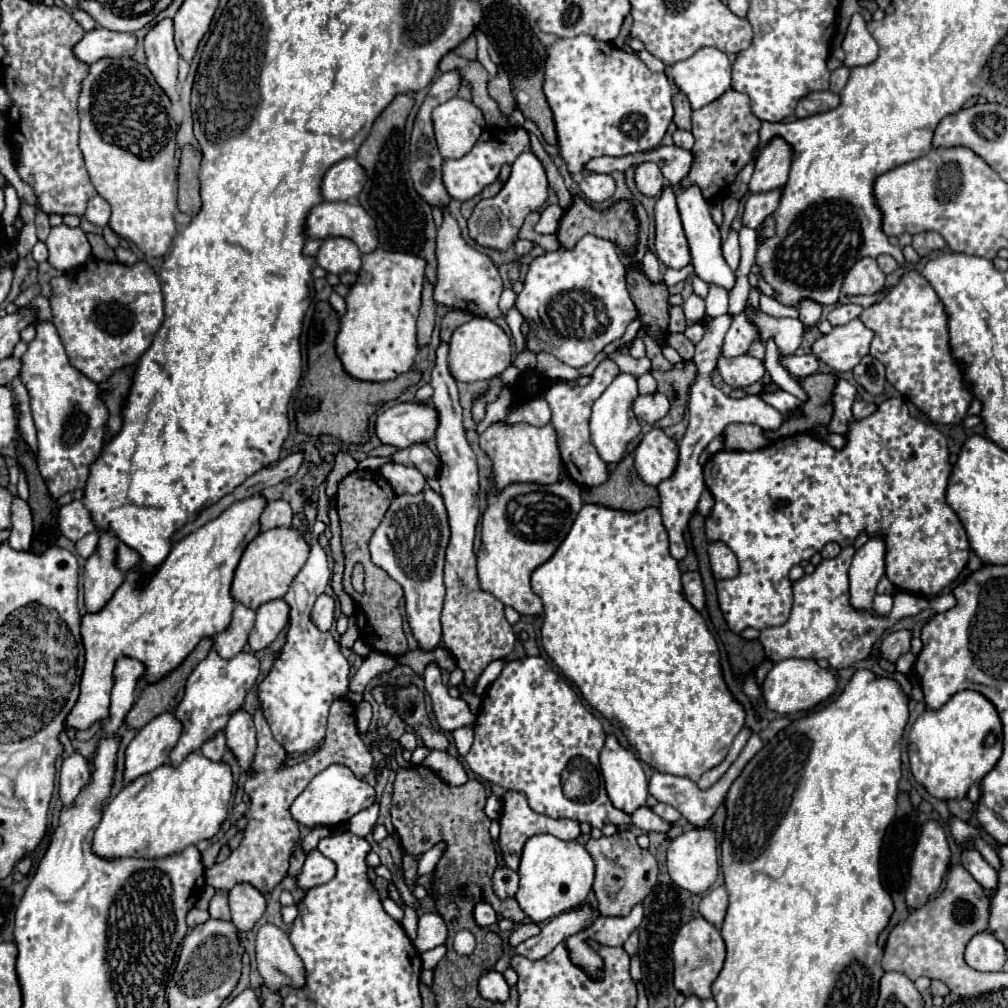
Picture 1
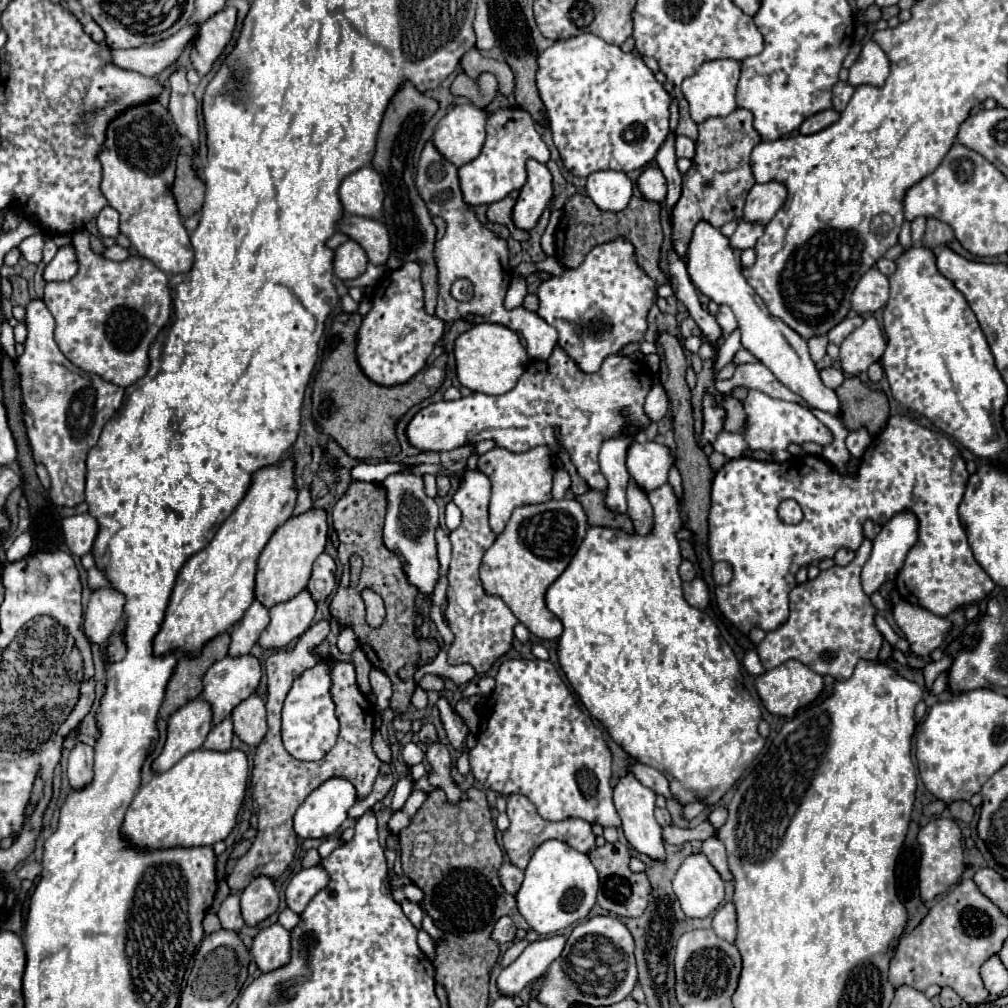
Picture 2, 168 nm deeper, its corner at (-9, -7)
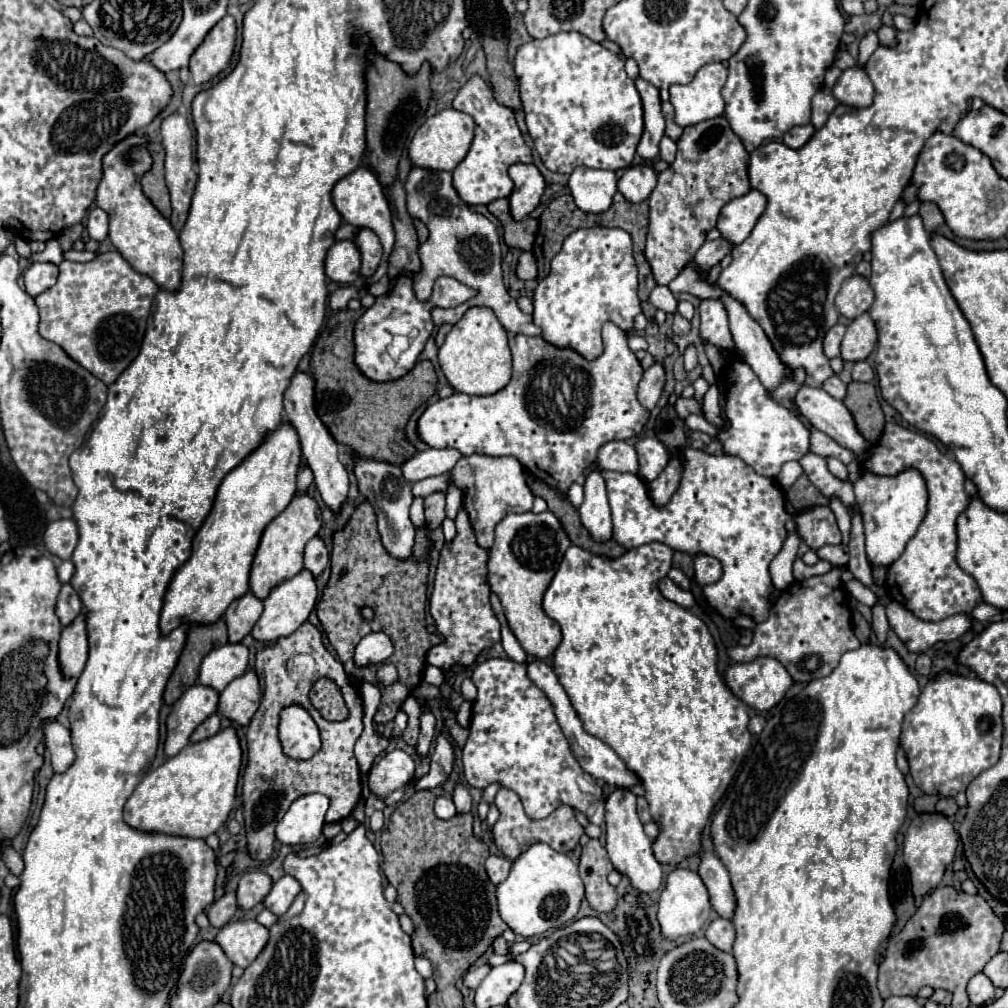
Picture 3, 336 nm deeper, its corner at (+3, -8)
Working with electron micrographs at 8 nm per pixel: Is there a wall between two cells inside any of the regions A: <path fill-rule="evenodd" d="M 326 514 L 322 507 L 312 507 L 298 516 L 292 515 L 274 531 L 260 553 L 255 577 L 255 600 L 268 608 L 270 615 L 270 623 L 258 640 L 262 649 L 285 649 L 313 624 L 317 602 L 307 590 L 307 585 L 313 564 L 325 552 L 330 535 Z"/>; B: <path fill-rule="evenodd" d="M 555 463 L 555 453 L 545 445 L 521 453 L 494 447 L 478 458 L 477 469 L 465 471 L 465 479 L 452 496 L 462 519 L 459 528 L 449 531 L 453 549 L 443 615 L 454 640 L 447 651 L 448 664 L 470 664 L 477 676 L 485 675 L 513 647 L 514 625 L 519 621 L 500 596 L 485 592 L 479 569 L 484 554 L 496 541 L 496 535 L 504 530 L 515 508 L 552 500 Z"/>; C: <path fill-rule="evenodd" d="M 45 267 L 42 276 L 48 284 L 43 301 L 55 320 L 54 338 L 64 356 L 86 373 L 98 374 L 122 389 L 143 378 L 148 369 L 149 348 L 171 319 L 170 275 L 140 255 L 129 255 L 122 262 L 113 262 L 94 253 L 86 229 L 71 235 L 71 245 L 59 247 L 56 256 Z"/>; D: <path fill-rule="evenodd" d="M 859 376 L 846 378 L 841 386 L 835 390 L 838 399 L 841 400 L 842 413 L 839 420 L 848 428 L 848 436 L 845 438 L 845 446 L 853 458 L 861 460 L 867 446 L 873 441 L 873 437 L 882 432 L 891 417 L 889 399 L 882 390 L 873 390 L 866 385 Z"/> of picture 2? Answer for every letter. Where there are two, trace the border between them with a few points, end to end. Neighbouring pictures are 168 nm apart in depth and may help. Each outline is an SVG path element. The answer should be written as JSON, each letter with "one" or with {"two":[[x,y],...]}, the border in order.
{"A":{"two":[[306,588],[304,587],[292,597],[268,608]]},"B":{"two":[[477,468],[490,482],[488,524],[497,534]]},"C":{"two":[[72,244],[77,261],[75,273],[68,279],[50,281],[48,283]]},"D":{"two":[[848,431],[863,427],[872,437]]}}

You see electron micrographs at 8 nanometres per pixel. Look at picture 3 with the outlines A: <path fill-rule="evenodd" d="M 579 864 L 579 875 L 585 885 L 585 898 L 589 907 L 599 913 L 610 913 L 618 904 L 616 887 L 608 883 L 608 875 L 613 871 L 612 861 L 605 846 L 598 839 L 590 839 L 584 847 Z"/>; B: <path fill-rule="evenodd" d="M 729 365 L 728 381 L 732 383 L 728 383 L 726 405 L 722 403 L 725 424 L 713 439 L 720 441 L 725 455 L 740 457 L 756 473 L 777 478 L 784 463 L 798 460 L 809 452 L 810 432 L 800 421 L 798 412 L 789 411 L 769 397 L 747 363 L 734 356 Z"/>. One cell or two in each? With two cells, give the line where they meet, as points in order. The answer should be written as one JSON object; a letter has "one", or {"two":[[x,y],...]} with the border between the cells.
{"A":"one","B":"one"}

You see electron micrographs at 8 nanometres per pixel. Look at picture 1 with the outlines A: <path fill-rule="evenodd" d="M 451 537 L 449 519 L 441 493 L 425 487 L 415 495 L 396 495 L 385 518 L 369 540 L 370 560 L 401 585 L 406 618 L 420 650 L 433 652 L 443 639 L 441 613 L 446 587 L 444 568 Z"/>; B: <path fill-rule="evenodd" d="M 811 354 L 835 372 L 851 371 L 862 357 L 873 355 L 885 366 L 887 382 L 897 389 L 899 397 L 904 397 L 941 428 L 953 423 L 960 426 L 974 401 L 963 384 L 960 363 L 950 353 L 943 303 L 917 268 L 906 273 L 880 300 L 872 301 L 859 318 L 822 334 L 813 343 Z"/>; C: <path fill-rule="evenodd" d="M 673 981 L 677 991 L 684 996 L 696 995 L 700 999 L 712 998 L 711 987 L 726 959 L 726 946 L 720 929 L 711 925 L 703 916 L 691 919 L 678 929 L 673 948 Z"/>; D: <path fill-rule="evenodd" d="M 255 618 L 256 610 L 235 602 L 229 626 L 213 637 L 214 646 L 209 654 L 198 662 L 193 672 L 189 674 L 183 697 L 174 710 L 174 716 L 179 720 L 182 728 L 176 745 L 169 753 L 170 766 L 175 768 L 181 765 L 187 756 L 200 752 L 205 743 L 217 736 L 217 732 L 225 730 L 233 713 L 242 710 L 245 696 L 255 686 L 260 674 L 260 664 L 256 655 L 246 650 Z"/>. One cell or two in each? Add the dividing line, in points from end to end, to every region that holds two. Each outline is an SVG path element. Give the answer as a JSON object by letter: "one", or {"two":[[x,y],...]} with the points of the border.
{"A":"one","B":{"two":[[857,318],[873,333],[869,345],[870,353]]},"C":"one","D":{"two":[[212,647],[225,659],[231,658],[241,650],[246,650]]}}

